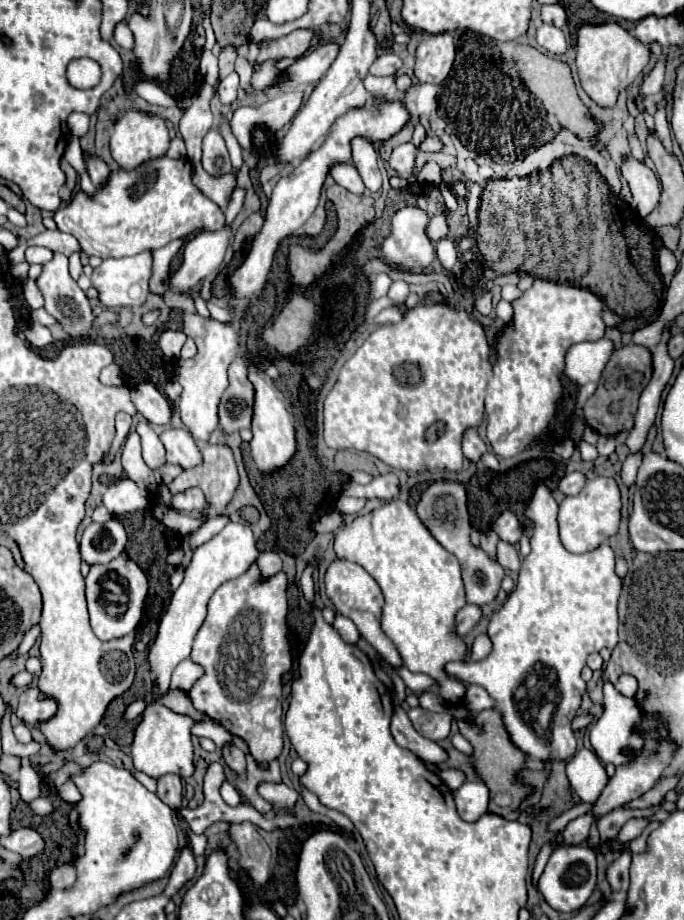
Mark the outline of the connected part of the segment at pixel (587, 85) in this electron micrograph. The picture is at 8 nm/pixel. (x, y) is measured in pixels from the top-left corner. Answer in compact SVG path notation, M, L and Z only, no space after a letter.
M616 22L604 24L584 24L578 30L576 40L576 66L582 88L590 94L590 98L602 106L614 106L616 96L634 82L634 78L648 64L650 48L638 42L628 30L618 26Z

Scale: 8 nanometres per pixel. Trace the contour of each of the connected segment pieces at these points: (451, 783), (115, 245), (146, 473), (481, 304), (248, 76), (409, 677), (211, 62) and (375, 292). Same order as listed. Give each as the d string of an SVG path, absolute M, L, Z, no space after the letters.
M442 770L438 776L450 790L456 790L464 782L464 774L460 770Z
M168 156L146 160L134 170L118 168L110 172L106 184L96 188L92 196L82 190L74 192L72 200L56 210L54 220L58 230L76 236L84 254L98 258L134 256L144 250L162 248L196 230L222 228L224 212L192 184L190 172L190 160L172 160Z
M131 432L122 448L122 466L126 476L136 482L140 488L146 490L154 490L156 488L156 480L152 470L148 470L148 466L144 464L141 451L140 437L137 432Z
M486 290L478 300L476 300L476 310L482 314L490 314L492 312L492 292Z
M238 56L234 70L236 70L238 76L240 76L240 88L242 88L246 94L252 94L252 92L254 92L254 88L252 88L252 84L250 84L250 80L252 80L252 64L250 64L244 56Z
M400 668L398 674L402 676L404 684L406 684L412 692L416 692L416 694L430 690L430 688L436 684L434 678L430 678L430 676L426 676L426 674L412 674L408 668Z
M203 50L202 60L200 60L200 72L202 72L202 77L204 82L212 84L212 98L213 98L213 85L217 82L219 78L219 69L217 57L213 54L211 50Z
M385 273L373 274L369 277L371 286L369 297L371 300L387 295L392 284L391 278Z

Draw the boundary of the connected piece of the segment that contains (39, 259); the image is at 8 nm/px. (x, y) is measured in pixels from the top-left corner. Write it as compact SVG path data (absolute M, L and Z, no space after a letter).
M28 246L26 248L26 260L30 264L46 264L48 260L52 260L52 250L48 248L40 248L40 246Z

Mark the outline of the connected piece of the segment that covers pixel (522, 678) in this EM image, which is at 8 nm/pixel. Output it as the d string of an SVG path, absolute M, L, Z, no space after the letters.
M540 482L536 484L534 488L534 494L524 510L524 518L528 518L534 526L534 534L530 536L530 544L532 544L532 552L524 558L522 562L522 568L520 568L520 576L518 576L518 582L514 586L514 590L508 594L508 600L504 602L504 606L500 610L496 610L490 618L490 624L488 624L488 636L492 640L492 652L488 658L480 660L480 662L468 662L468 660L460 660L460 662L448 662L446 664L446 674L448 676L454 676L456 680L464 682L464 684L478 684L482 686L492 700L496 700L496 710L504 716L504 726L508 728L508 736L510 740L526 754L526 756L534 756L542 762L562 762L562 760L570 760L576 752L576 738L572 734L572 728L570 728L570 722L580 706L580 700L584 696L584 690L586 690L586 682L580 678L580 672L586 664L586 656L590 652L598 652L600 648L614 648L616 642L618 642L618 612L616 612L616 602L618 602L618 596L620 596L620 590L622 590L622 582L620 578L616 576L614 572L614 550L608 546L608 544L600 544L596 550L592 552L584 552L584 554L572 554L568 552L566 548L562 548L560 544L560 538L558 538L558 524L556 524L556 512L558 512L558 504L556 500L552 498L550 490Z

